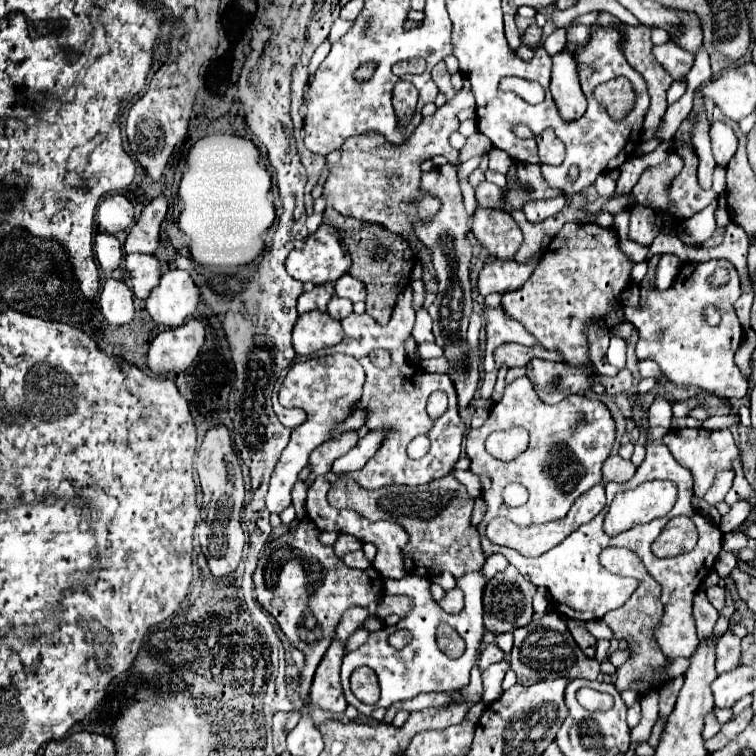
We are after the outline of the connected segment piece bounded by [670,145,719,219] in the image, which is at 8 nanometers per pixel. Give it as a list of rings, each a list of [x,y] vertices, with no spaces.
[[[686,145],[676,147],[676,153],[682,155],[684,159],[684,169],[682,173],[674,179],[672,189],[670,189],[670,199],[674,203],[674,209],[682,219],[690,219],[694,213],[700,209],[708,207],[719,195],[714,191],[702,191],[696,181],[696,169],[698,169],[698,157],[692,149]]]

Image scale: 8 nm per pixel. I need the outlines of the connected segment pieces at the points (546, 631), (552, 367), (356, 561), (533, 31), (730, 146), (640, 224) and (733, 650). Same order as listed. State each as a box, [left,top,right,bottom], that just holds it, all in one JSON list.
[[510,611,600,685],[526,357,590,405],[341,549,371,569],[524,25,542,45],[710,121,738,167],[630,207,660,245],[716,631,740,673]]

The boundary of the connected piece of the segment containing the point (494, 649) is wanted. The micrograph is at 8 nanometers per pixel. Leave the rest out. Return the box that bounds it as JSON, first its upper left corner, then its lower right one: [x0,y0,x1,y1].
[478,645,504,671]

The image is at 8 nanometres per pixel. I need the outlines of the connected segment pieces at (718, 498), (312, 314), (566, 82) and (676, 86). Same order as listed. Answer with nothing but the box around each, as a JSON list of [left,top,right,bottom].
[[704,471,734,505],[292,311,344,355],[550,51,587,121],[668,81,688,103]]

